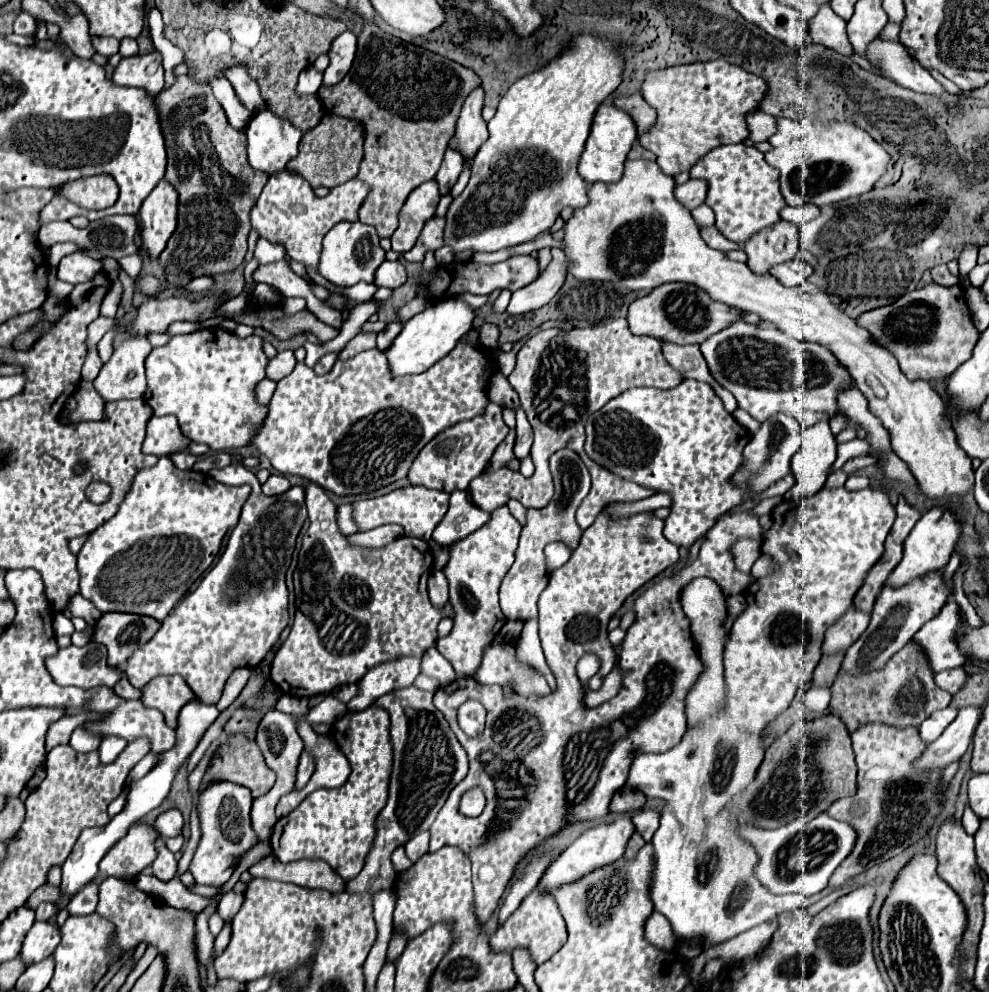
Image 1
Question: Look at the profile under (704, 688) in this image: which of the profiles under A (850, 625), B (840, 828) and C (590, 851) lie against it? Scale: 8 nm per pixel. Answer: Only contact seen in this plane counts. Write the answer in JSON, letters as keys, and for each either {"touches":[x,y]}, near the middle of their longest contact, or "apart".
{"A":"apart","B":{"touches":[758,858]},"C":{"touches":[633,823]}}

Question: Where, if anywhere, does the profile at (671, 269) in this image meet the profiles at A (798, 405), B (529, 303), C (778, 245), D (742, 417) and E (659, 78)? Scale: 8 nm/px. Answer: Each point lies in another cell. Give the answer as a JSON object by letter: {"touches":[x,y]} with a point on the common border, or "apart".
{"A":{"touches":[821,345]},"B":{"touches":[567,259]},"C":{"touches":[755,271]},"D":"apart","E":{"touches":[661,170]}}

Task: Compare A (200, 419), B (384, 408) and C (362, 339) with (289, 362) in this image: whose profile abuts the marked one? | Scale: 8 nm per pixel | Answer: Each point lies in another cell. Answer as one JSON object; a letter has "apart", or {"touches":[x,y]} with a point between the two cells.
{"A":{"touches":[265,368]},"B":{"touches":[289,374]},"C":"apart"}

